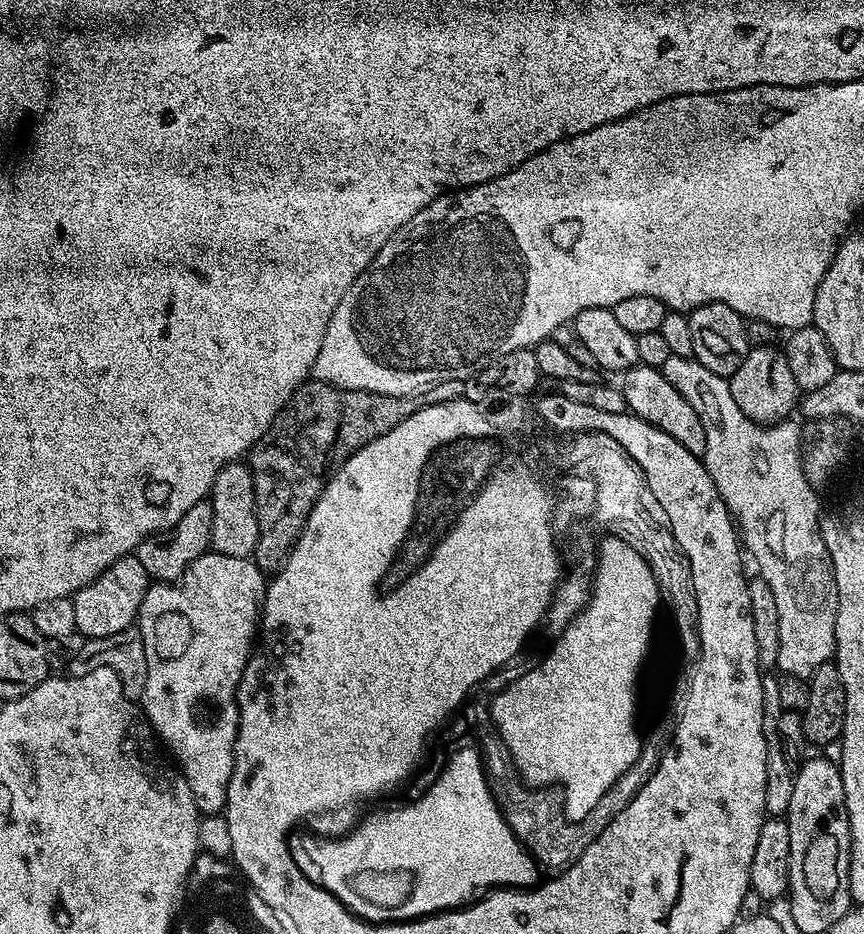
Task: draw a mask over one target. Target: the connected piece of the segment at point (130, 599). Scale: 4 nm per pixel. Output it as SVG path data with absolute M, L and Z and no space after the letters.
M134 554L116 560L99 578L73 595L76 632L85 639L96 639L131 627L139 617L149 587L150 578Z

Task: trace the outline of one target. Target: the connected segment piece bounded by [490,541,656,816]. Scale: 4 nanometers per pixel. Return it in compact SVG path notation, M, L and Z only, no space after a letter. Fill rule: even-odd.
M615 541L603 544L602 554L594 561L594 572L600 575L600 580L593 576L590 580L596 585L596 600L592 600L592 608L588 608L588 612L580 616L576 628L568 631L568 636L564 636L564 640L556 644L556 652L548 656L544 668L536 668L536 672L532 672L532 676L524 676L524 680L520 680L516 688L504 692L504 696L490 700L491 723L499 732L504 745L508 747L508 753L516 764L516 771L520 773L521 780L529 786L555 784L560 790L568 788L568 812L572 812L572 816L584 816L584 812L588 812L588 808L596 804L600 792L604 792L604 788L608 788L608 784L612 784L612 780L620 776L620 772L624 772L628 764L632 764L632 756L636 756L636 752L642 747L641 733L632 724L632 691L638 687L632 680L632 672L636 672L636 660L640 660L640 652L644 652L644 636L651 636L648 632L648 616L652 616L652 604L656 604L656 588L652 588L652 576L648 576L648 569L644 568L644 564L640 564L640 559L632 549L624 548L624 544L616 544Z

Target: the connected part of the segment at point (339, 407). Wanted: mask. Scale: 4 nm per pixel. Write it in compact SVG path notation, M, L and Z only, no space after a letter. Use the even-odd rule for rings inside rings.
M315 378L300 385L270 422L270 430L250 449L246 460L254 478L260 531L254 559L261 569L279 569L288 559L333 469L347 462L362 446L394 430L421 406L419 399L410 396L346 390Z

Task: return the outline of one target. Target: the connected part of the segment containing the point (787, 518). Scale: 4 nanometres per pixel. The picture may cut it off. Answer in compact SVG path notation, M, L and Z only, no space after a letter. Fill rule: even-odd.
M670 355L663 366L662 371L666 378L666 382L673 384L678 390L678 394L682 394L682 398L686 398L686 402L690 402L690 406L694 406L694 414L698 414L698 418L702 418L702 430L706 430L706 450L702 457L704 461L704 469L708 471L710 478L715 482L718 494L726 502L726 506L732 514L737 529L742 533L742 544L746 549L747 555L749 552L749 554L756 559L756 564L760 567L760 572L758 572L759 579L770 582L770 590L774 590L774 602L778 605L778 642L780 643L778 658L776 659L776 668L786 676L802 676L810 678L814 674L814 670L818 670L818 666L829 663L829 661L833 659L836 650L838 586L836 585L836 575L834 574L832 560L828 557L828 551L824 545L824 538L820 533L820 521L822 516L820 512L820 500L816 497L819 495L817 489L813 488L811 482L809 482L804 473L801 425L799 423L796 425L794 422L795 419L789 418L781 420L779 424L761 426L758 422L746 418L746 414L742 414L742 406L738 406L738 402L734 402L734 394L730 394L728 380L723 376L714 374L710 370L706 370L706 366L702 366L691 355Z

